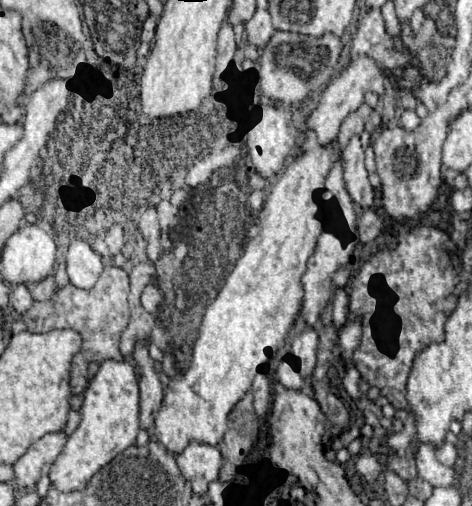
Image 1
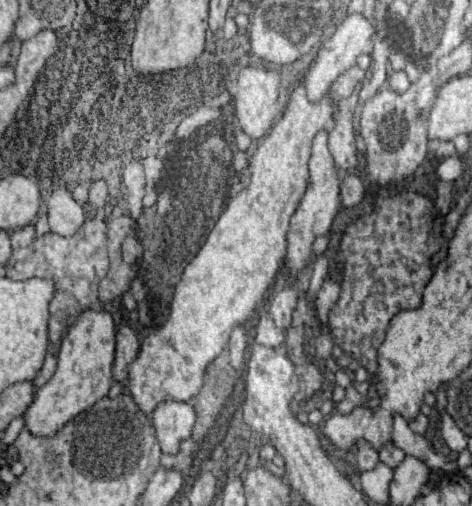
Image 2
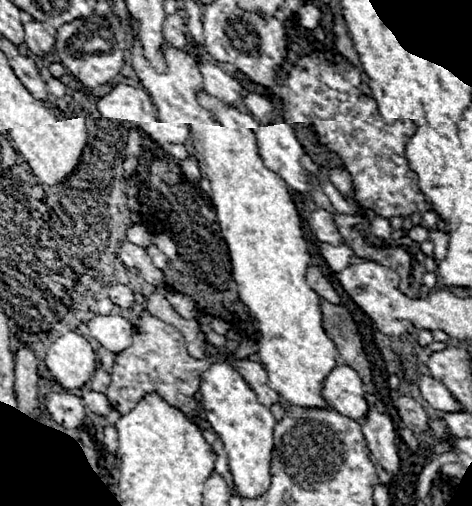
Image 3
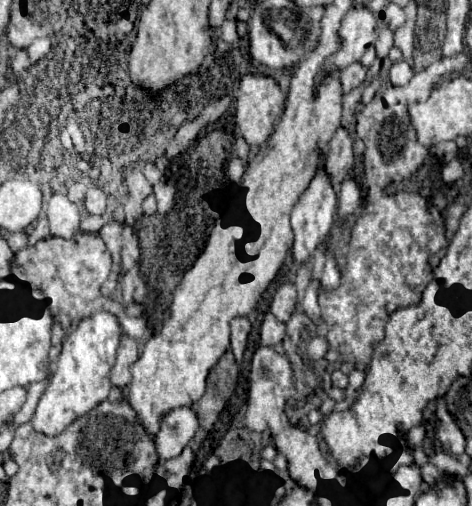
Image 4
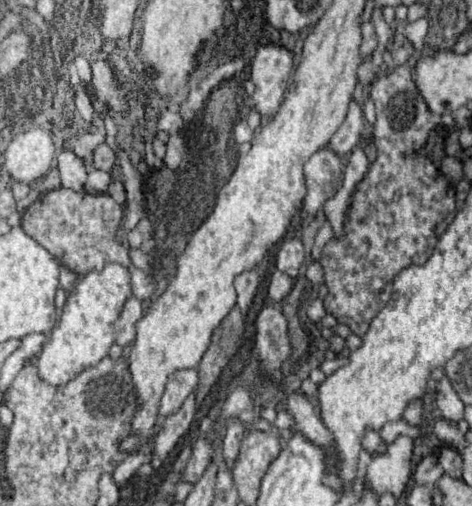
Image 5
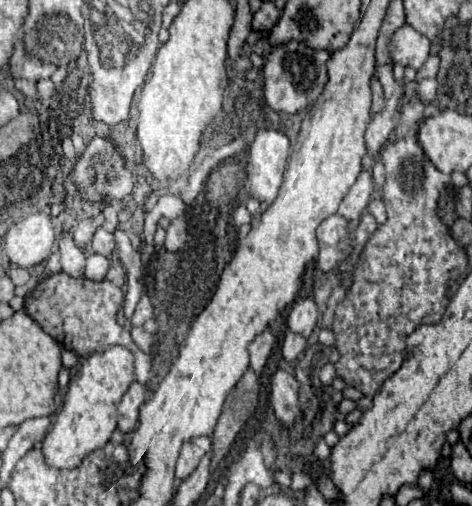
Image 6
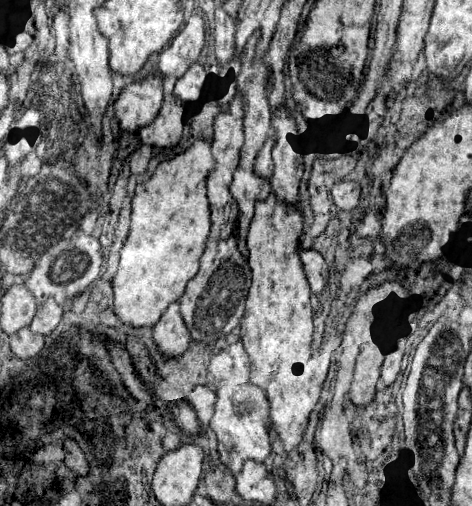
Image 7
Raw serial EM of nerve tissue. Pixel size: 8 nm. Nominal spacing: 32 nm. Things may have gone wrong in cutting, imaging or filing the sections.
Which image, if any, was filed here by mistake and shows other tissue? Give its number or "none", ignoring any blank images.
7

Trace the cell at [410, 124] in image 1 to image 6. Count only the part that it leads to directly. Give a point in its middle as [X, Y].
[427, 89]

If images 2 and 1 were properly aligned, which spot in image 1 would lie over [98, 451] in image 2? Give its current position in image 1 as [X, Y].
[128, 501]

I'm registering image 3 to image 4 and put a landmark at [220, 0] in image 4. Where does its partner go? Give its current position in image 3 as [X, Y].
[28, 75]

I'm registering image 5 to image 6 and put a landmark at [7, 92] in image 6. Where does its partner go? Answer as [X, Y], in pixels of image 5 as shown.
[9, 8]

